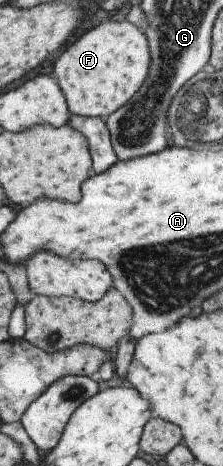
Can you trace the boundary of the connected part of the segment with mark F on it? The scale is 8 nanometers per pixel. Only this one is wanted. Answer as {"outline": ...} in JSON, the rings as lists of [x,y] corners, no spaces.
{"outline":[[[106,21],[86,31],[66,47],[54,61],[52,72],[70,115],[104,120],[140,89],[148,75],[149,65],[145,35],[128,21]]]}

